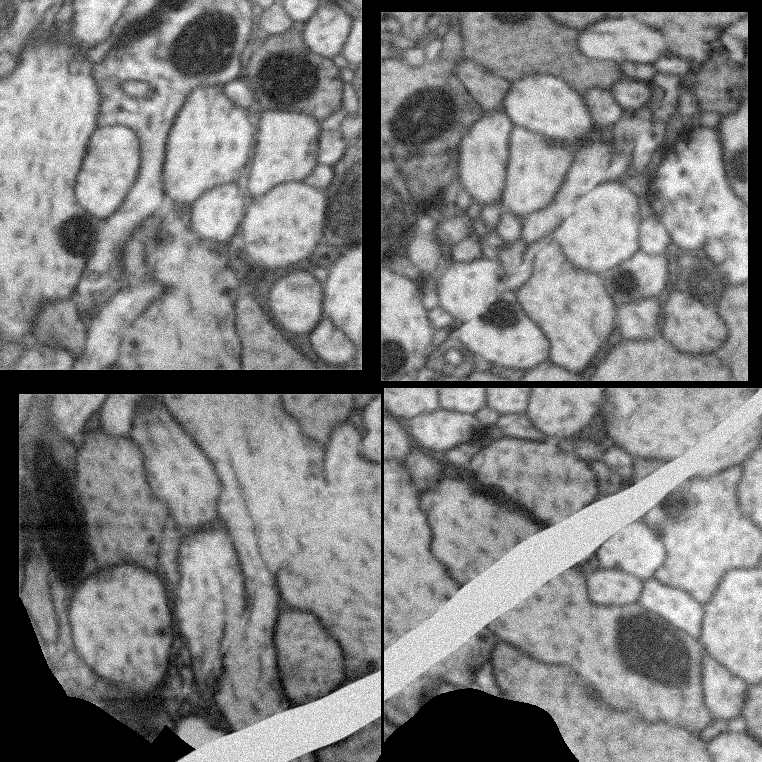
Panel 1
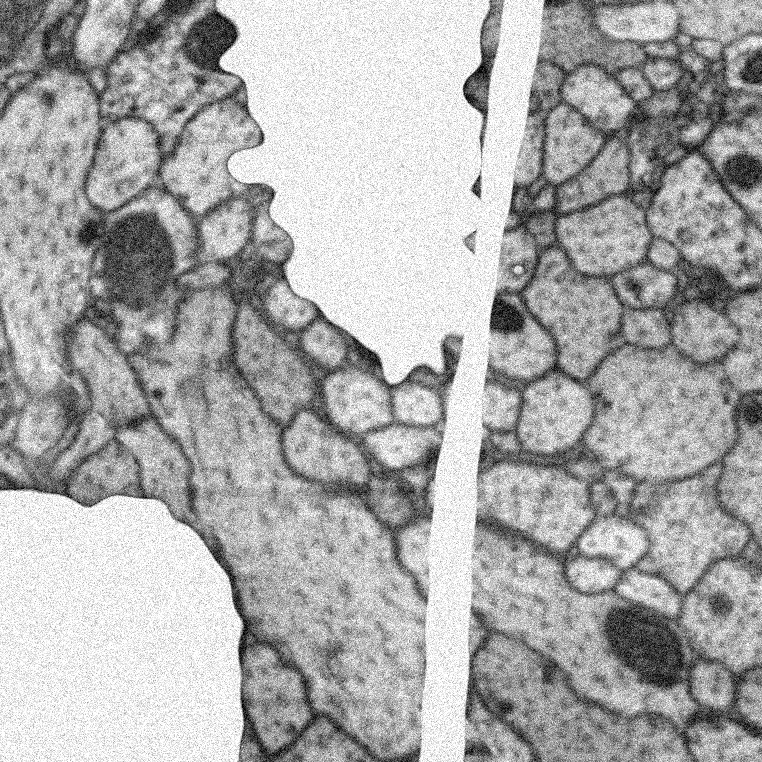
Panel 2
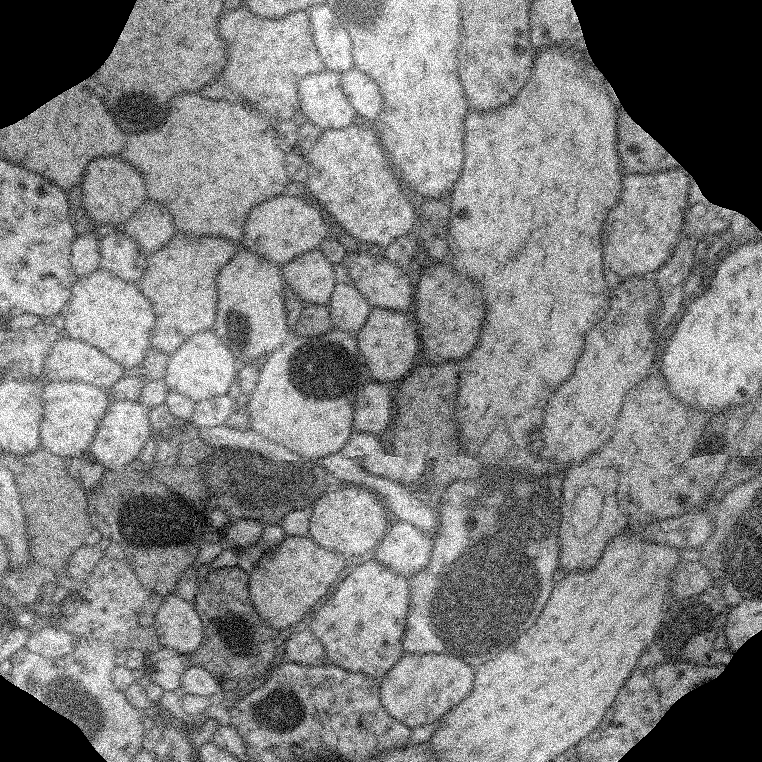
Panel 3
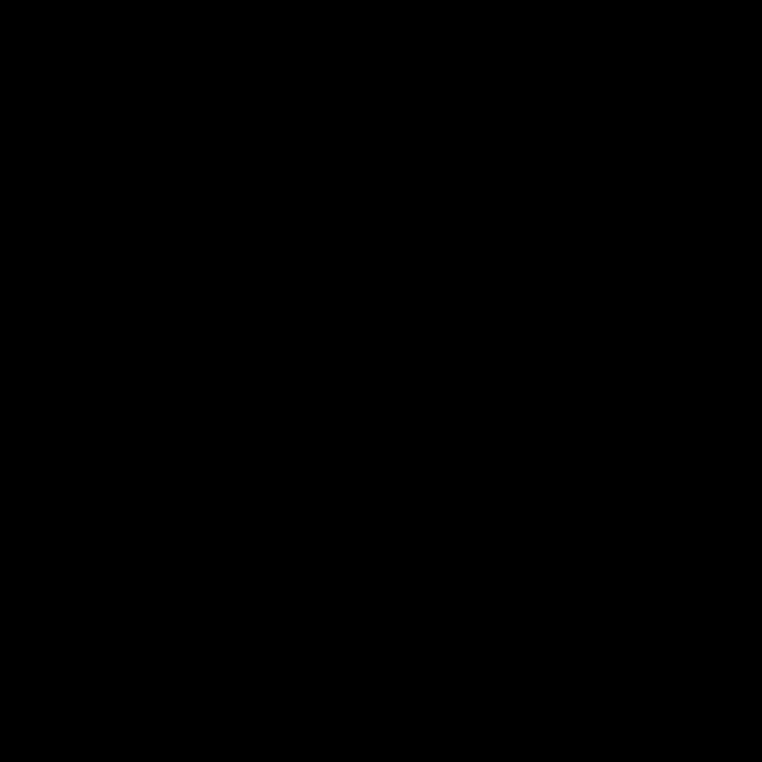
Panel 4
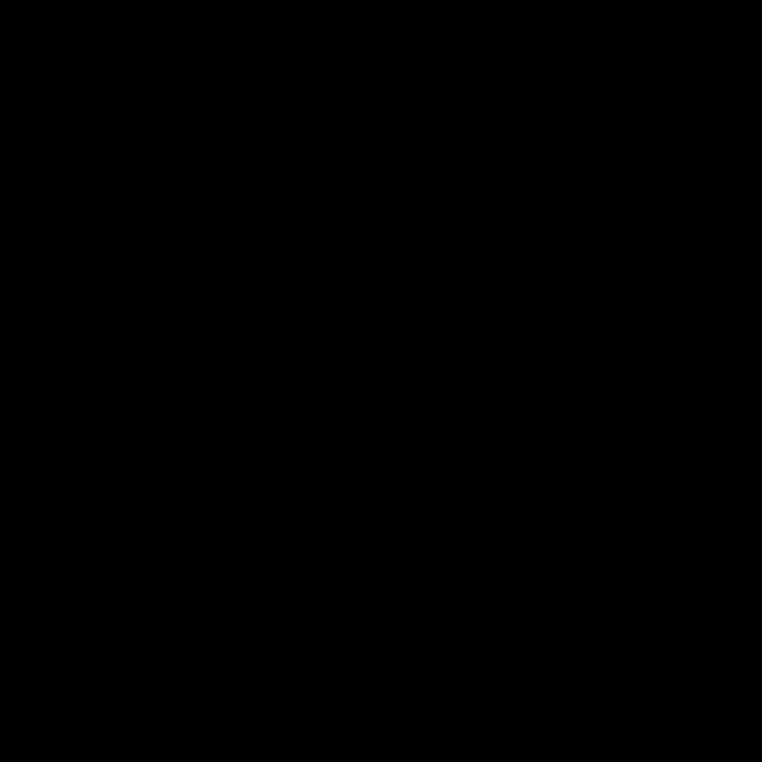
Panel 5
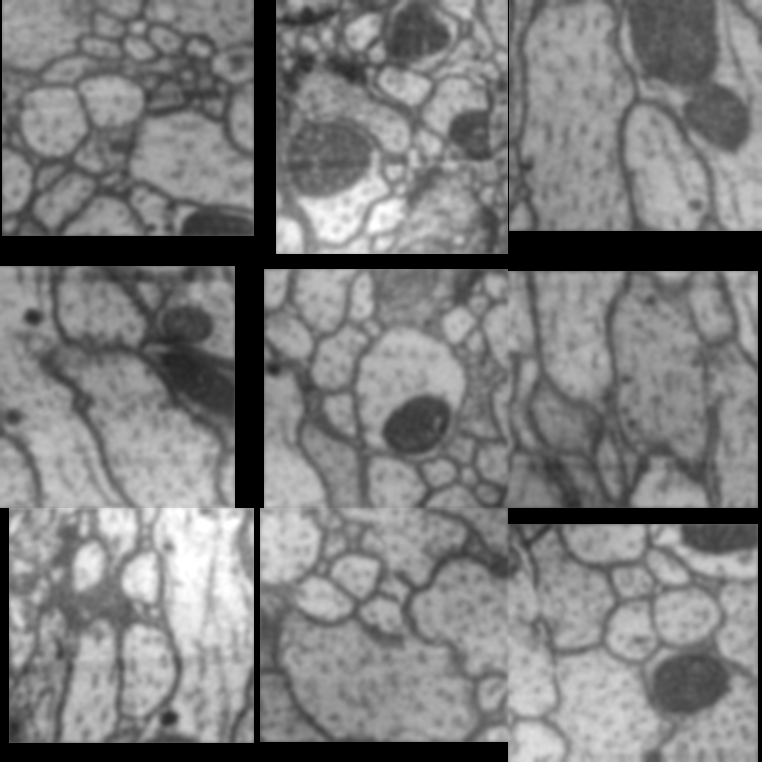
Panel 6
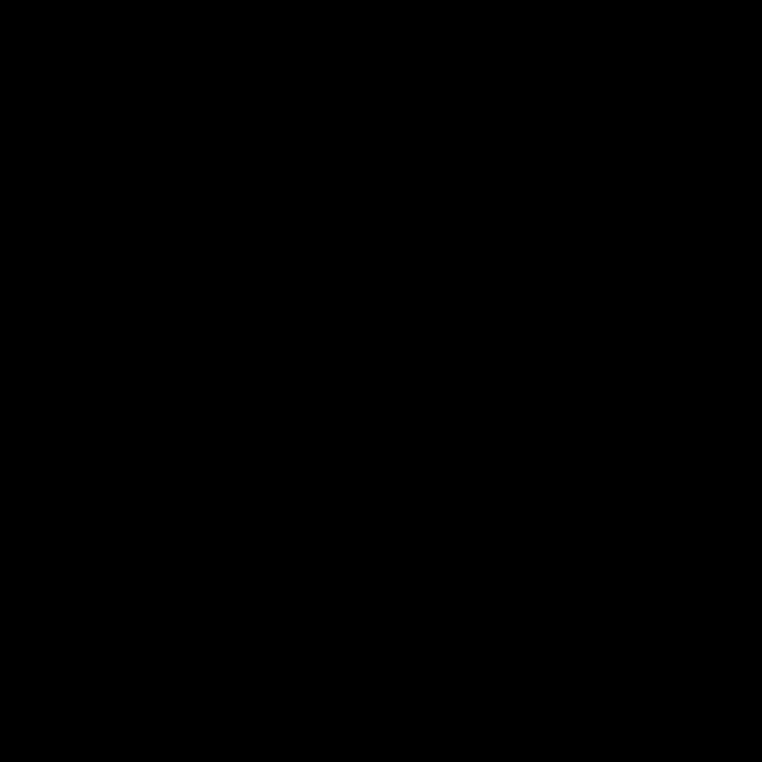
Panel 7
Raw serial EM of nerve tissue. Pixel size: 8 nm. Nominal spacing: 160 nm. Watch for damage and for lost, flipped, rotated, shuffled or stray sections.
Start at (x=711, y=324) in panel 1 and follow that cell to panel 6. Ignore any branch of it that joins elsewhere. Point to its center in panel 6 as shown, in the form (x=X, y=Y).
(x=682, y=617)

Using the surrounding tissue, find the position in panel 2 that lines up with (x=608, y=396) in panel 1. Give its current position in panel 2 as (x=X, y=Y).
(x=604, y=404)

